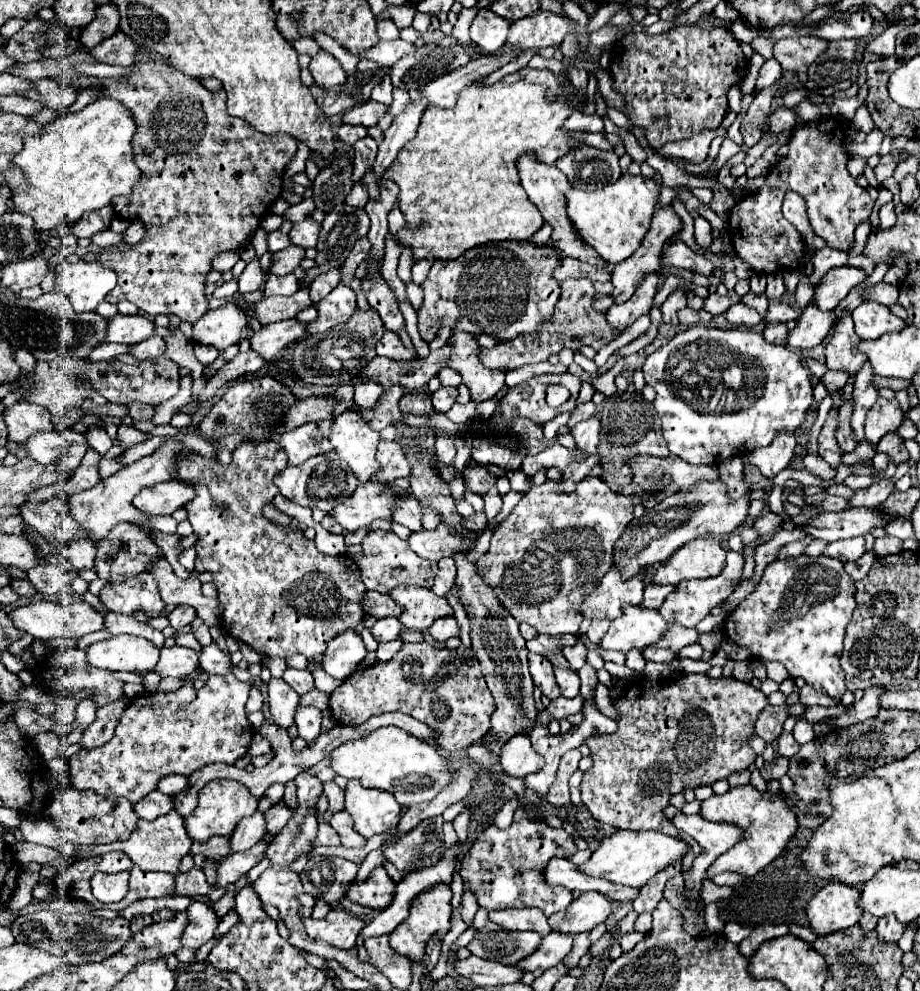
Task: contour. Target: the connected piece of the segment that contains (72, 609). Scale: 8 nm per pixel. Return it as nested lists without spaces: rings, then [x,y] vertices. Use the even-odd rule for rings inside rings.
[[[76,598],[70,606],[62,606],[58,602],[52,600],[42,600],[42,602],[32,602],[26,606],[20,606],[16,610],[10,612],[16,628],[32,634],[34,638],[40,640],[52,640],[52,638],[80,638],[86,636],[90,632],[98,632],[104,630],[104,616],[98,614],[88,602],[84,602],[82,598]]]

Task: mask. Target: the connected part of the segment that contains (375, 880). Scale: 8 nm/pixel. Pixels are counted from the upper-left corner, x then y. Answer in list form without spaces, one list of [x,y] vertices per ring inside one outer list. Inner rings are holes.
[[[378,866],[372,870],[372,874],[364,884],[352,886],[346,898],[372,910],[384,910],[388,904],[392,904],[392,898],[396,896],[394,892],[396,892],[396,882],[386,874],[382,866]]]

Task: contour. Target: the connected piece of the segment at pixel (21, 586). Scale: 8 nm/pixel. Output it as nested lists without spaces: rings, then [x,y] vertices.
[[[14,578],[14,580],[10,582],[10,586],[12,586],[12,590],[14,590],[20,598],[34,598],[34,596],[36,596],[36,590],[32,588],[32,584],[30,584],[28,578],[24,578],[24,580]]]

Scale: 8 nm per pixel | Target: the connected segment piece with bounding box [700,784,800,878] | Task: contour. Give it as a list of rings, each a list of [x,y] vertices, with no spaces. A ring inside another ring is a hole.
[[[738,786],[730,788],[726,794],[710,796],[702,802],[700,814],[712,822],[732,822],[738,824],[746,832],[746,840],[738,842],[734,848],[724,852],[710,868],[706,878],[712,878],[724,870],[740,872],[744,876],[754,876],[760,870],[764,870],[770,862],[774,862],[786,844],[792,840],[792,836],[798,830],[798,816],[786,806],[786,800],[782,794],[760,794],[754,786]]]

